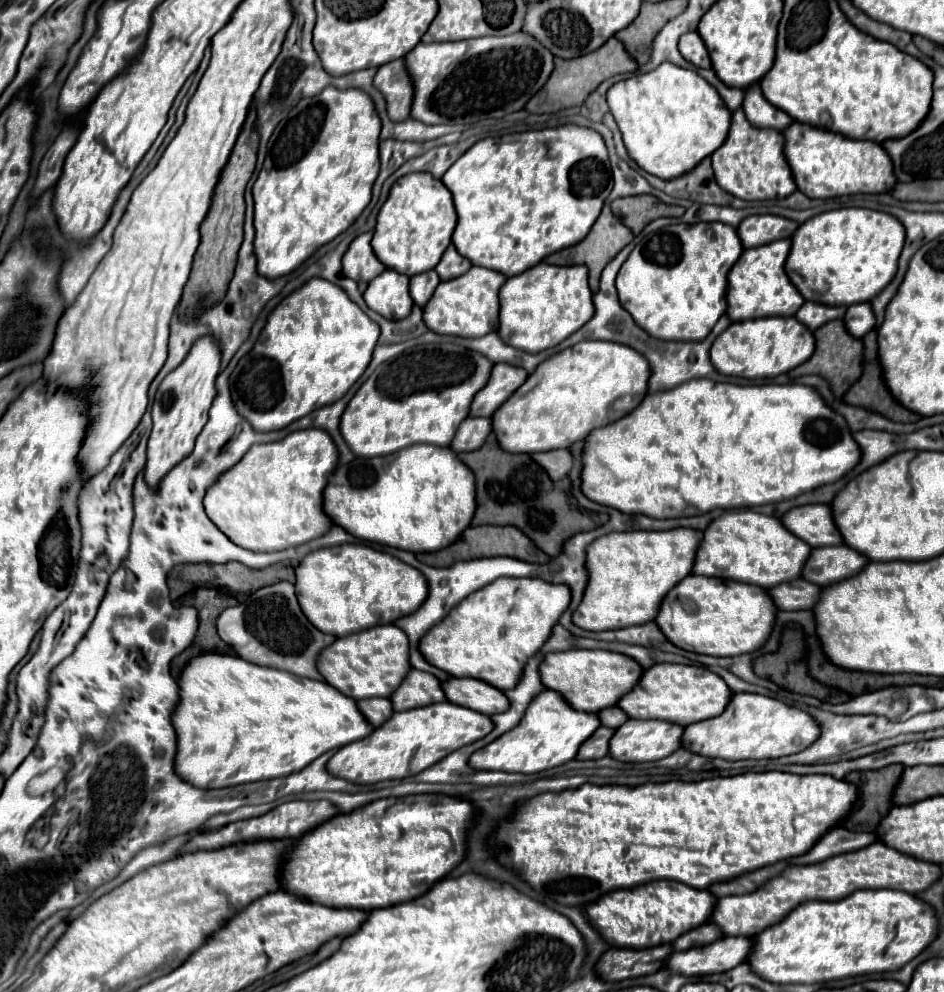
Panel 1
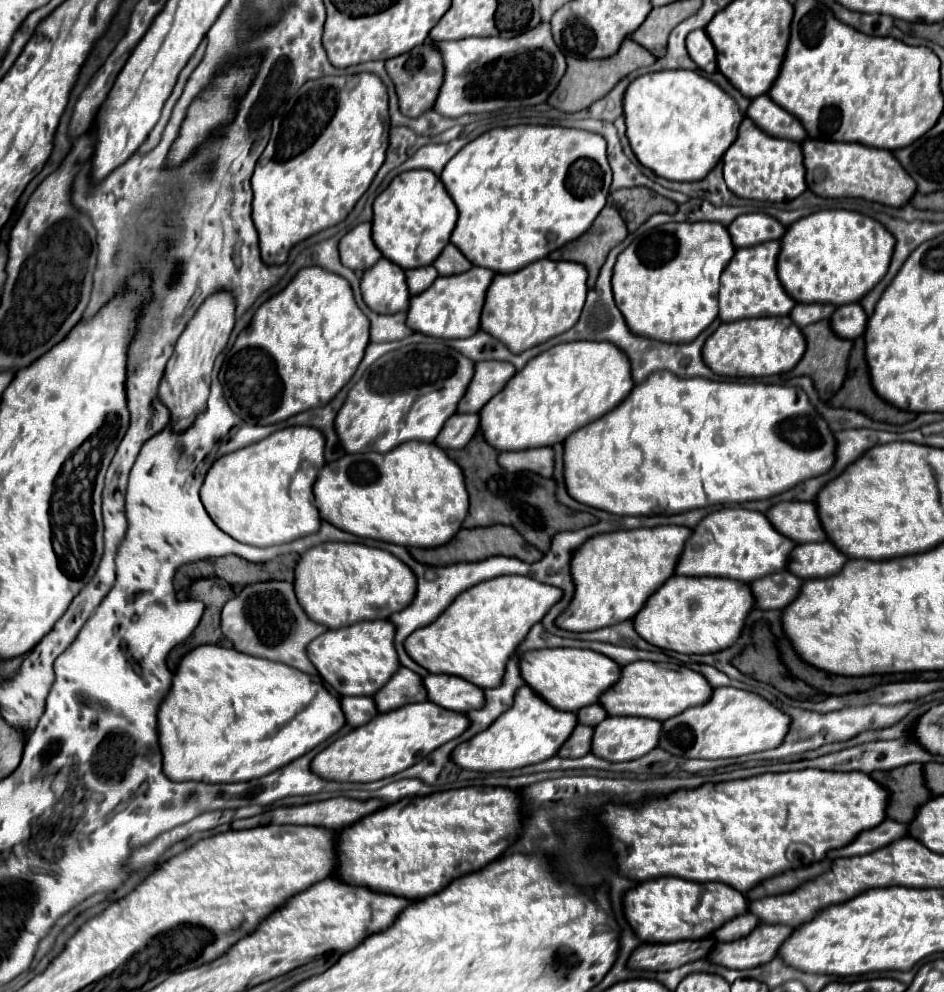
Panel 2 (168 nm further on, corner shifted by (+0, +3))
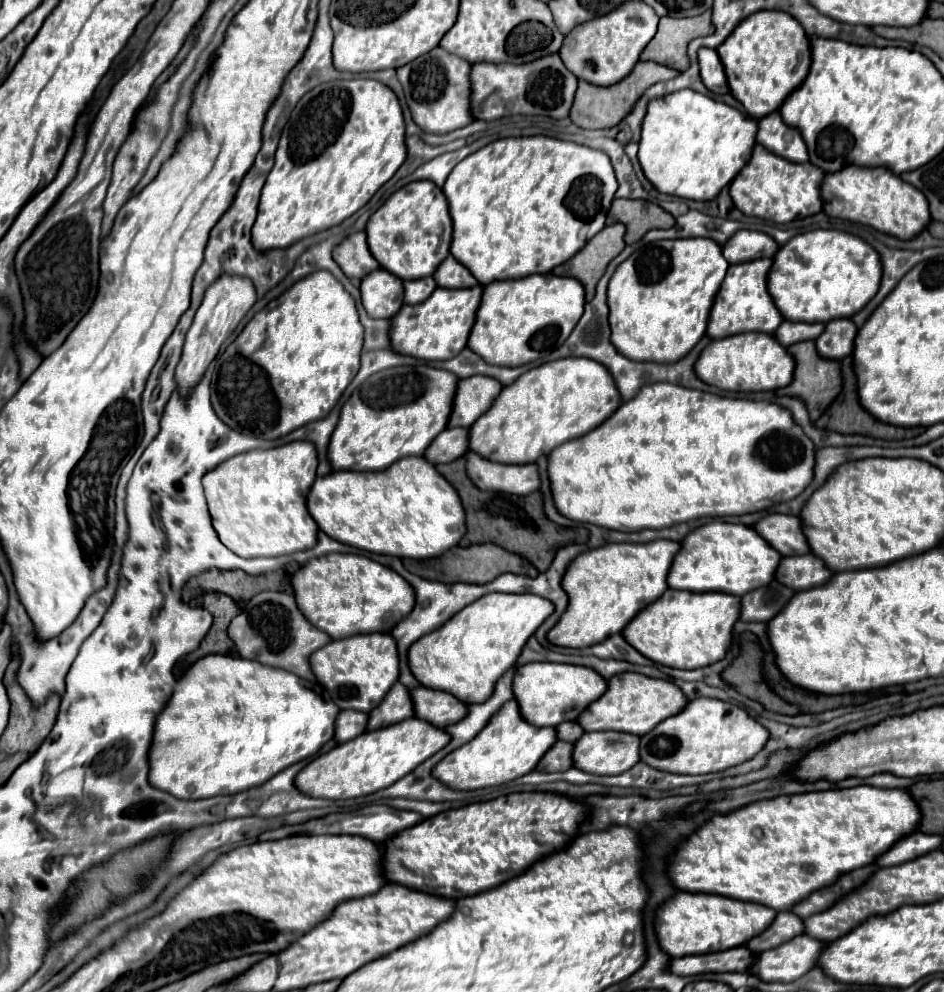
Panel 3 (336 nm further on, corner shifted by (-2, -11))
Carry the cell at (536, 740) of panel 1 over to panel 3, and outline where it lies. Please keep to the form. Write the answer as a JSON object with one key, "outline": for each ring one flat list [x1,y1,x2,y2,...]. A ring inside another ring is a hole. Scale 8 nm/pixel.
{"outline":[[510,699,502,705,500,713,494,715,494,719,466,745,446,755,432,771,432,775,448,785,450,789,482,789,482,787,494,787,508,781,514,781,530,771,536,769,542,755,558,741,554,727,534,727,530,725,516,703,516,699]]}

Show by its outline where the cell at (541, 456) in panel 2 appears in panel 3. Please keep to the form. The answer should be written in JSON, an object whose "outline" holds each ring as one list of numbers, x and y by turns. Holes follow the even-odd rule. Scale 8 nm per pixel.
{"outline":[[474,451,466,453,466,469,474,485,482,491,502,491,512,495,530,495,540,489,540,473,536,463,502,465,482,459]]}

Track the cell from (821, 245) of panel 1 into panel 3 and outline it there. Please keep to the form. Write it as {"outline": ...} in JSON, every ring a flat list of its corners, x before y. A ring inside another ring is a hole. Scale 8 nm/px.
{"outline":[[814,229,778,249,768,273,768,291,786,319,828,323,856,315,878,293,880,281,882,263,872,245,846,231]]}

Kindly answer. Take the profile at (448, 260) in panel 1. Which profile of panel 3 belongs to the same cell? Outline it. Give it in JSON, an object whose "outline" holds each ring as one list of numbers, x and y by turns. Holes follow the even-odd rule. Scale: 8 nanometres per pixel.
{"outline":[[448,255,442,261,438,271,434,273,434,279,436,279,438,287,448,287,448,289,460,289,460,287,478,285,476,277,460,261,456,261,452,255]]}

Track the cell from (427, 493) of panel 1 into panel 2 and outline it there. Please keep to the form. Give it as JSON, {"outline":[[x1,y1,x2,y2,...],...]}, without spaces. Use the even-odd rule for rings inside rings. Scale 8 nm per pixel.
{"outline":[[408,441,388,453,344,455,336,463,326,463,312,487,314,505,320,517,342,531,358,537,370,537,404,547,440,547,448,543,462,527,468,513,468,491,462,469,434,443]]}

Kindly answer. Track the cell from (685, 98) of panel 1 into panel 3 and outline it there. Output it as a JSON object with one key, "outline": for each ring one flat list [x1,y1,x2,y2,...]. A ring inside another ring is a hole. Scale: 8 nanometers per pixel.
{"outline":[[682,89,648,101,638,143,638,161,646,179,660,191,694,201,714,199,750,159,758,123,726,103]]}

